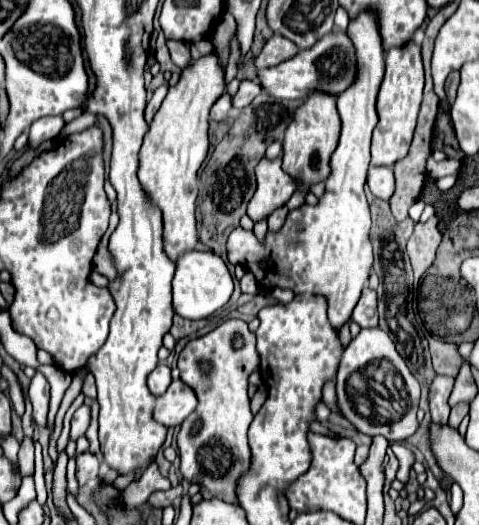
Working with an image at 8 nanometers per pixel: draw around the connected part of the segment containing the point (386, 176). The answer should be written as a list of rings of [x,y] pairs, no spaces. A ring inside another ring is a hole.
[[[369,167],[367,173],[367,187],[379,199],[389,199],[395,191],[395,179],[391,167]]]

